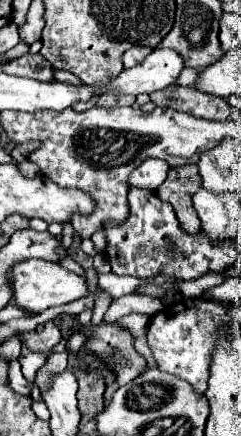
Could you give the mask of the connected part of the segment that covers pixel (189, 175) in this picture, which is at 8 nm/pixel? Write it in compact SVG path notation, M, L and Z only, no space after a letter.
M186 165L170 169L166 181L158 189L158 197L172 205L180 227L190 235L198 233L198 219L192 209L192 195L200 189L200 185L202 177L198 173L198 167Z

